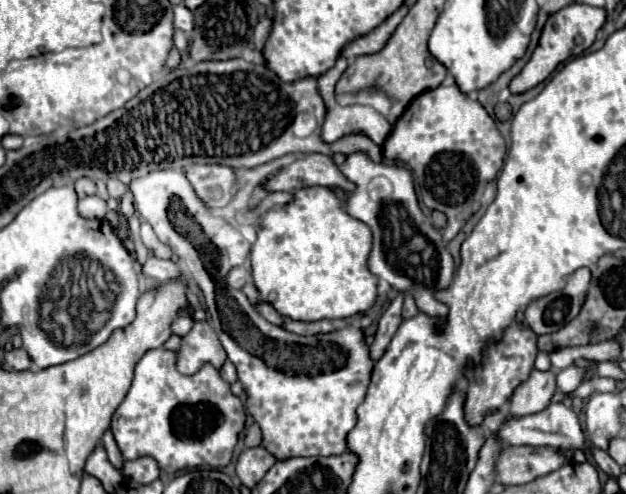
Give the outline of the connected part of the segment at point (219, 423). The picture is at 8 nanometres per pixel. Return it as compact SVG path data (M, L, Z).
M150 349L136 365L136 375L126 399L120 403L116 413L112 415L112 433L124 455L124 459L132 461L138 457L152 457L166 473L178 473L182 469L192 469L200 465L210 465L214 469L222 469L230 463L232 451L238 443L238 437L246 425L246 411L240 397L232 395L230 383L226 383L218 369L206 363L194 375L180 375L176 371L178 353L170 349Z

